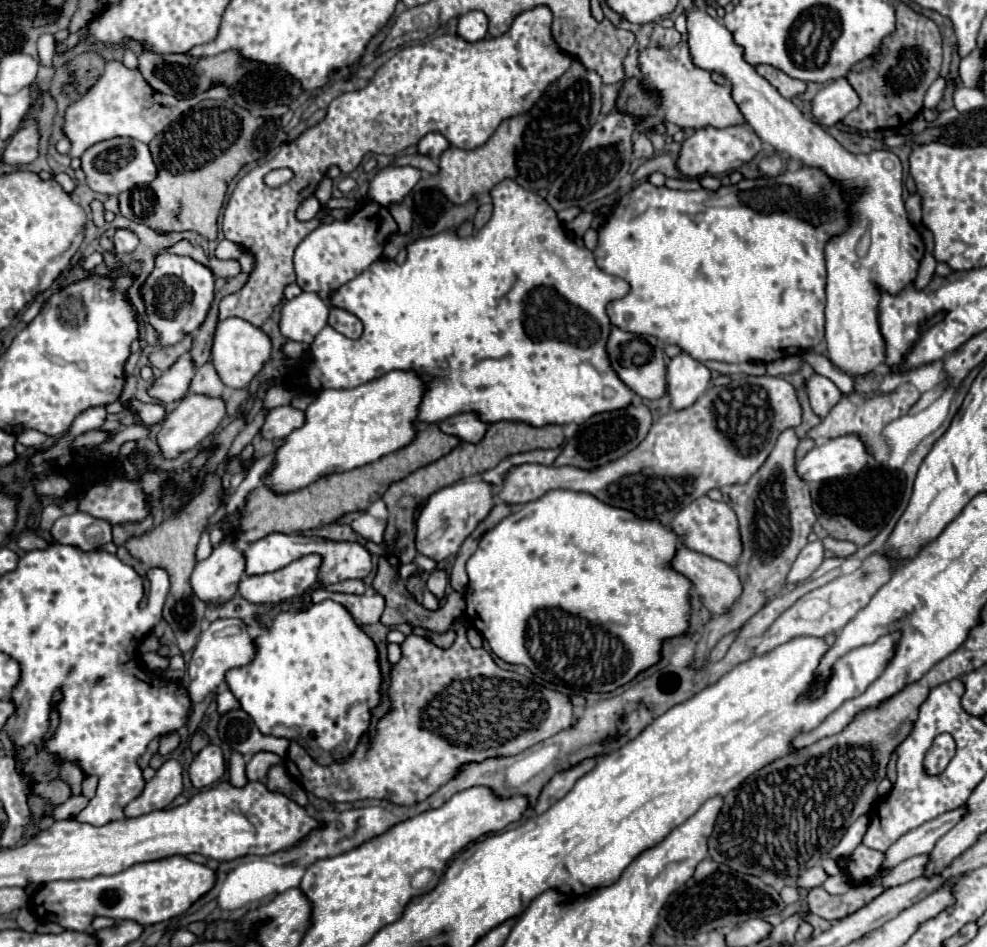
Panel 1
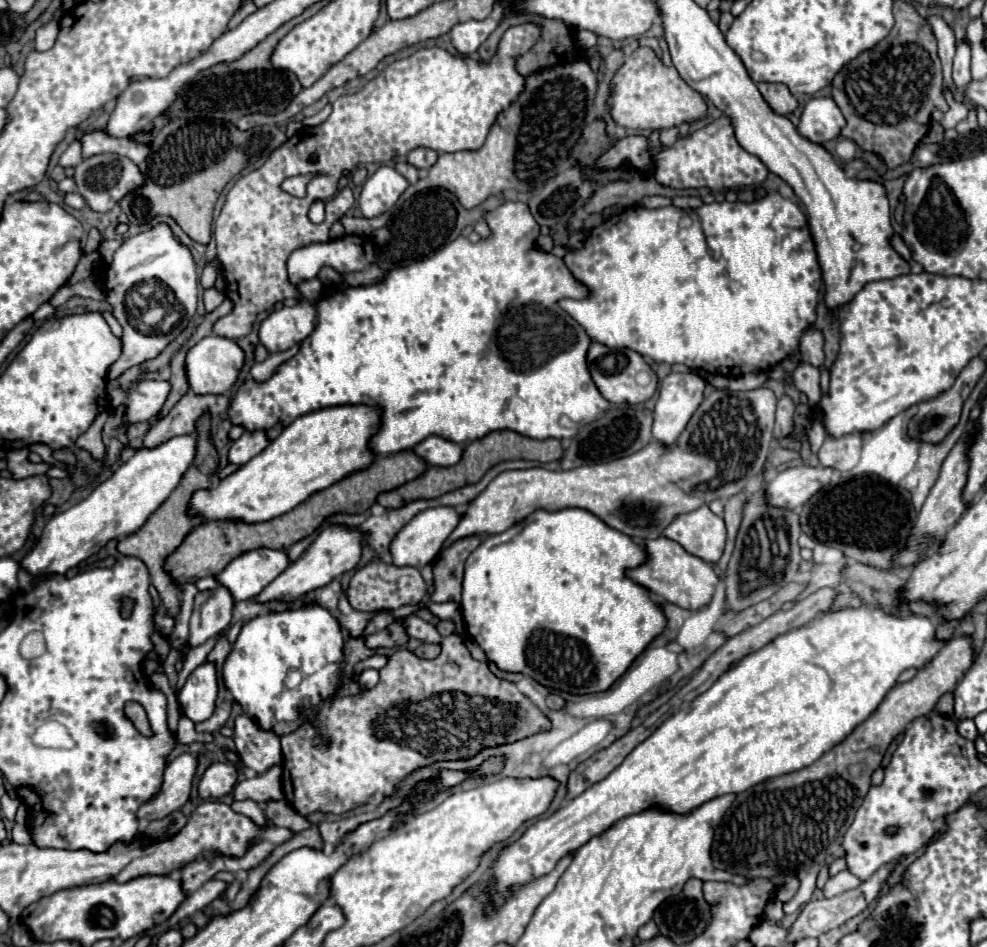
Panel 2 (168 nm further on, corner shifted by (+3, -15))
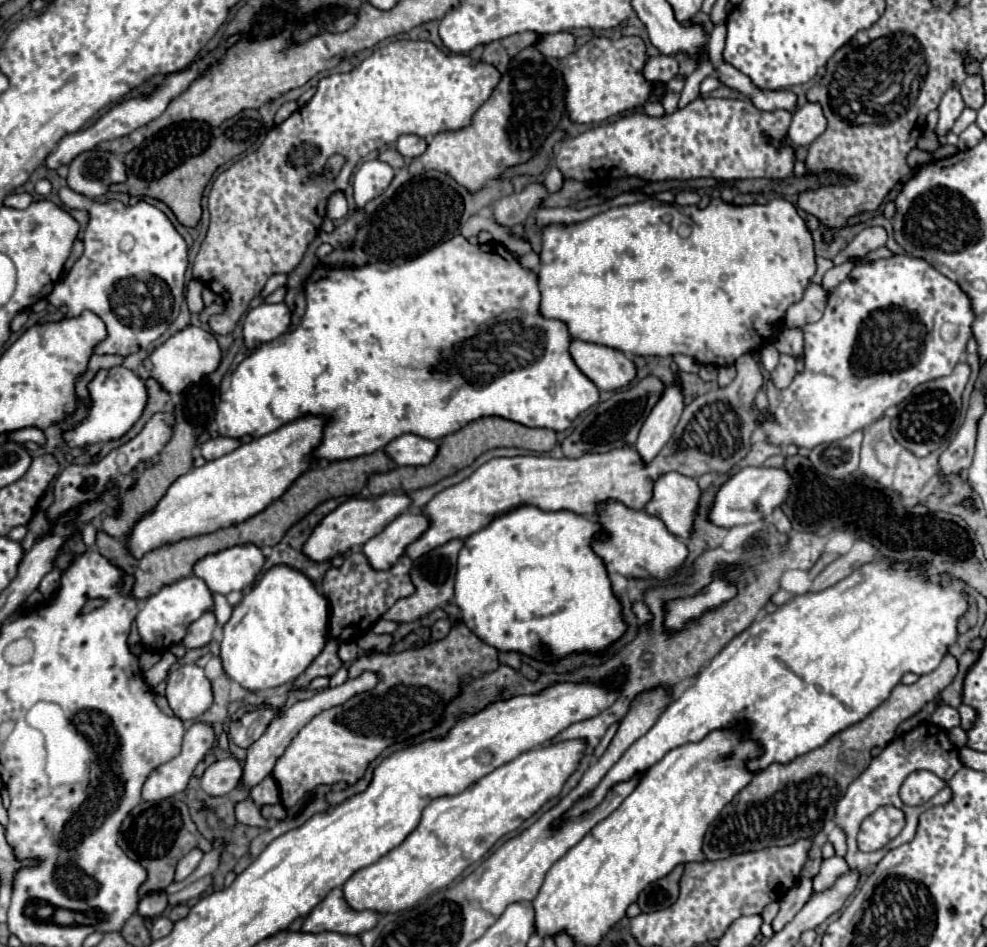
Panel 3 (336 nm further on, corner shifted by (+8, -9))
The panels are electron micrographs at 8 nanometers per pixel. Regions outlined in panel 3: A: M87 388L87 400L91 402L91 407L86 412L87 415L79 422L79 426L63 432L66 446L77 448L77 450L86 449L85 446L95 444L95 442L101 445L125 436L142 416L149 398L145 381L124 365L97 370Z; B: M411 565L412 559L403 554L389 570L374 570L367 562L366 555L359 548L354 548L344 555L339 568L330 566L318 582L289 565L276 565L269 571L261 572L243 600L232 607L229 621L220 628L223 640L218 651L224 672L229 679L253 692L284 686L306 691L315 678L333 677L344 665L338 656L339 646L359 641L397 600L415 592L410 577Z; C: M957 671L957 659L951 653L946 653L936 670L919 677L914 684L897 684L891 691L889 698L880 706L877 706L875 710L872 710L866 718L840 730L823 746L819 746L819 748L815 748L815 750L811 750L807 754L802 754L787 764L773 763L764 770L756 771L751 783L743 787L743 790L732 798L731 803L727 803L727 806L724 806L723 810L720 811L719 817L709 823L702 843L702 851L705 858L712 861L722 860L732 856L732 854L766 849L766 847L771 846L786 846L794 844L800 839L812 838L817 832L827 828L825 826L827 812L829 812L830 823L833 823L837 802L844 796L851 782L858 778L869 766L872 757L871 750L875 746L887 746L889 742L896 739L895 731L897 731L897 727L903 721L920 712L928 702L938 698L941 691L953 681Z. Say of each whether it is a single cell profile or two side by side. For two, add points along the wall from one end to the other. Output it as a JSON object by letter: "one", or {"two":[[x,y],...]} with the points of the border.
{"A":"one","B":{"two":[[317,582],[316,586],[328,601],[329,606],[325,643],[320,652],[290,685]]},"C":"one"}

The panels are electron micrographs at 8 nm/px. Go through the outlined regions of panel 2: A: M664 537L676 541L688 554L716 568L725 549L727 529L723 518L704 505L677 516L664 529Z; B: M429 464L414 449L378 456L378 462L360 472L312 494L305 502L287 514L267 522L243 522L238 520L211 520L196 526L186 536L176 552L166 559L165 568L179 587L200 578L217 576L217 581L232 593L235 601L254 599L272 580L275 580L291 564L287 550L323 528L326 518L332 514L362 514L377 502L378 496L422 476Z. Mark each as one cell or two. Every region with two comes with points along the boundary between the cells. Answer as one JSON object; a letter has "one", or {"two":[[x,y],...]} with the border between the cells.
{"A":"one","B":{"two":[[286,551],[269,547],[257,547],[246,550],[234,557],[216,575]]}}

